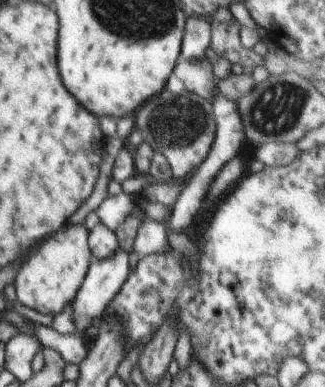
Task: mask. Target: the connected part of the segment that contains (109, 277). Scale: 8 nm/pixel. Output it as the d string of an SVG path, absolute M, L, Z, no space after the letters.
M120 248L108 259L93 259L84 283L80 286L72 304L72 321L80 333L84 333L90 327L96 325L104 318L104 311L110 305L110 301L120 293L122 284L128 279L130 273L130 254Z

